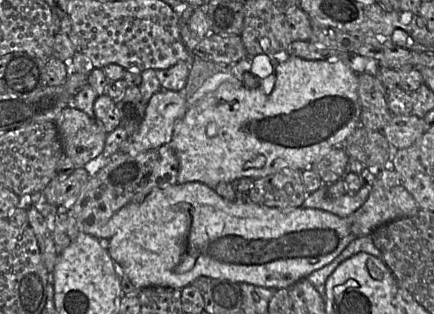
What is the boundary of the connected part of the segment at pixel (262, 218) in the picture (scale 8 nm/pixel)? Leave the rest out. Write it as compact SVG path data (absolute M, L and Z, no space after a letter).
M188 182L158 188L149 193L141 202L129 203L119 209L109 220L108 225L112 230L112 236L108 240L102 240L112 260L119 263L127 278L138 289L148 287L169 287L183 289L193 284L199 277L210 279L229 280L237 284L249 283L255 286L265 287L272 290L290 288L296 282L305 279L312 272L331 263L353 240L357 237L350 229L349 220L340 218L332 213L311 208L269 208L260 206L253 202L240 203L238 201L227 201L217 192L200 182Z

